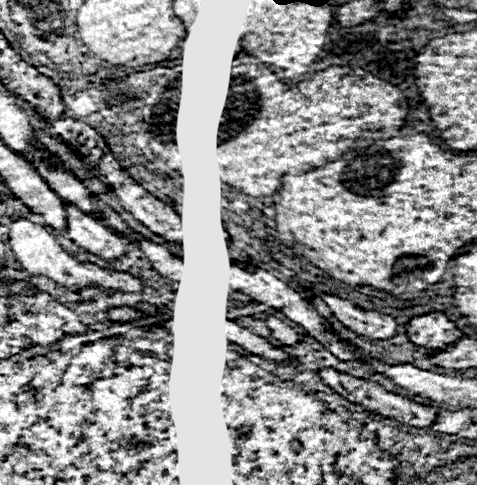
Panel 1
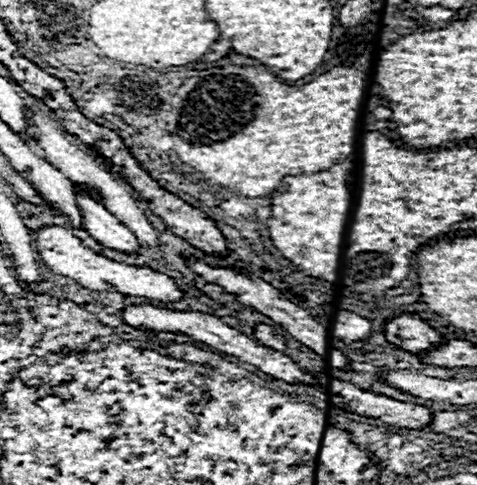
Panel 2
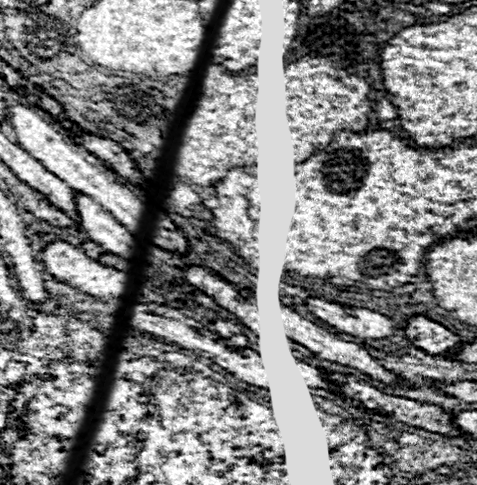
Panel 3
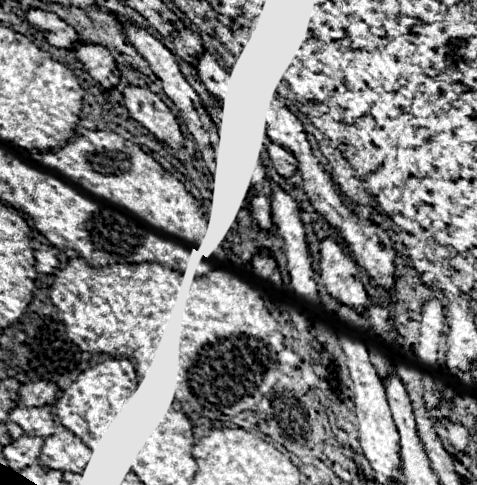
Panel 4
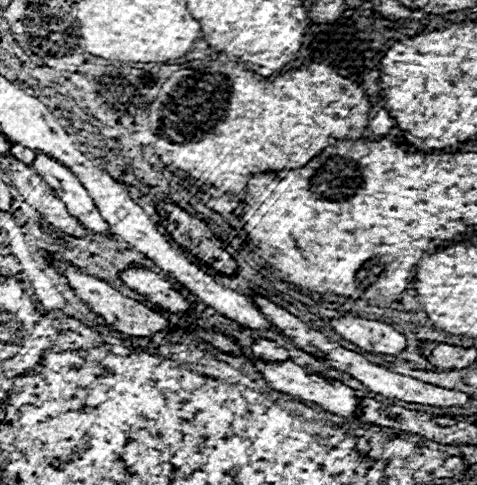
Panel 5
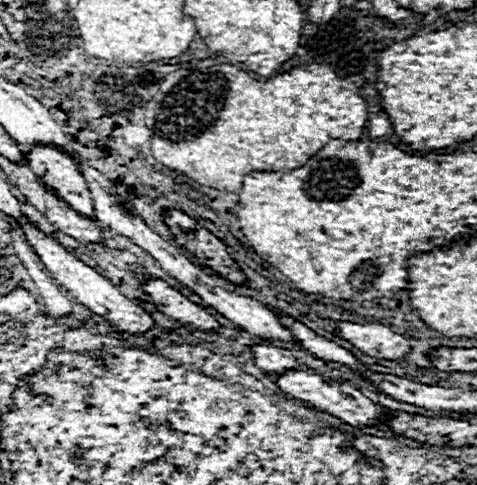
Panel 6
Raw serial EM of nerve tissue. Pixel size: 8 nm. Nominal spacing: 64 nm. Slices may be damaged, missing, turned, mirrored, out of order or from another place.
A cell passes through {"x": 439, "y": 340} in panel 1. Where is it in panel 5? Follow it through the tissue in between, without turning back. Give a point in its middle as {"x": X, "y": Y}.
{"x": 449, "y": 358}

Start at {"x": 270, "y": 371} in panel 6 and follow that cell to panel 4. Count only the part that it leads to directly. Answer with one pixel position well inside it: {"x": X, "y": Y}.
{"x": 285, "y": 160}

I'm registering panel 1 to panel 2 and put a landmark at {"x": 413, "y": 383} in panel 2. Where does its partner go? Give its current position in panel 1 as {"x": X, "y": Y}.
{"x": 431, "y": 384}

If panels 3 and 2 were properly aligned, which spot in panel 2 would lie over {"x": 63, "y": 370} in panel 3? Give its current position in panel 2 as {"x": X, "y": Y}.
{"x": 59, "y": 360}

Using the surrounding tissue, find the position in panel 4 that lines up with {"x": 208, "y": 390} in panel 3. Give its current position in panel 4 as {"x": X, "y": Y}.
{"x": 330, "y": 127}

